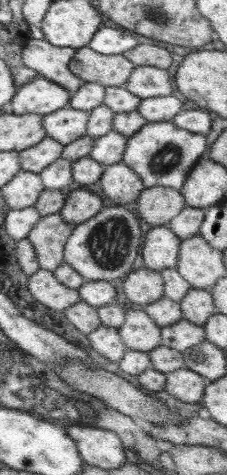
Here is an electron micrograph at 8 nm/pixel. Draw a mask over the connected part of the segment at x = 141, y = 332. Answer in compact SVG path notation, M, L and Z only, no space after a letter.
M127 308L125 323L118 328L127 349L149 352L162 345L160 326L143 311Z

